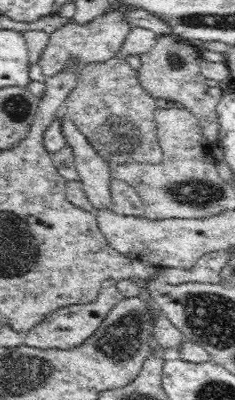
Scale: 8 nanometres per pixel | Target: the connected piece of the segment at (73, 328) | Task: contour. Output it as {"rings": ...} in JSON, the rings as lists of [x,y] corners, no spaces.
{"rings":[[[111,280],[103,282],[99,294],[93,303],[71,304],[53,311],[46,316],[41,322],[37,323],[33,329],[24,334],[24,345],[38,349],[75,349],[83,342],[87,341],[95,332],[99,331],[101,322],[111,313],[118,303],[122,302],[118,284]]]}

